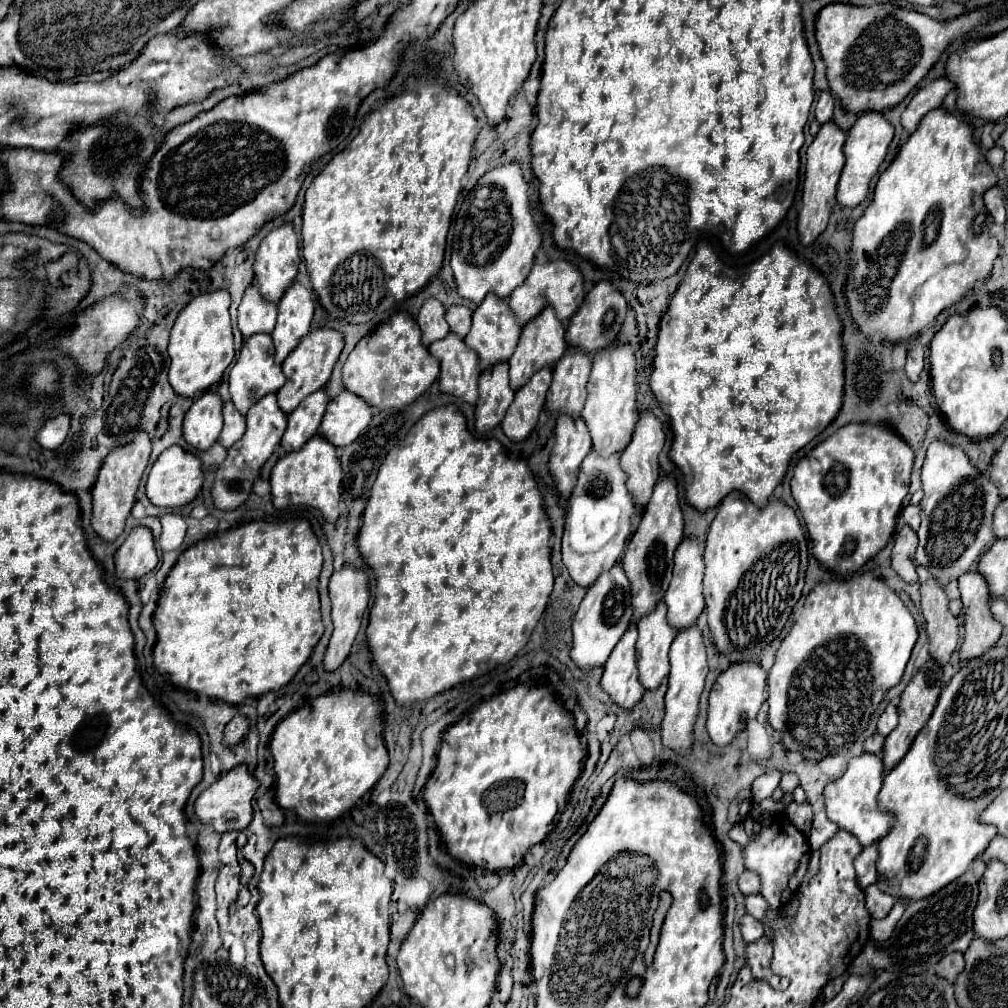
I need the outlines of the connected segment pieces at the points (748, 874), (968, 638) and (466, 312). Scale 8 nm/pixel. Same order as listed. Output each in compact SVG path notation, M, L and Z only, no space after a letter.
M744 871L738 879L738 885L744 895L760 895L760 877L754 871Z
M972 571L958 579L958 589L964 603L964 643L960 647L962 661L980 657L990 649L1000 633L1002 625L990 611L990 589L982 573Z
M452 305L446 309L446 321L450 325L450 331L456 333L458 337L466 337L470 331L470 321L472 321L472 311L464 305Z

